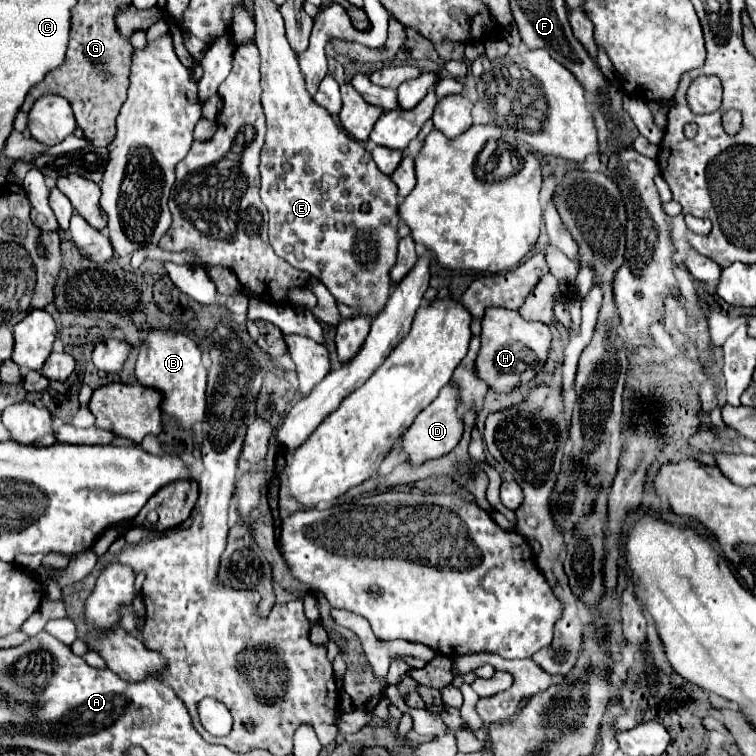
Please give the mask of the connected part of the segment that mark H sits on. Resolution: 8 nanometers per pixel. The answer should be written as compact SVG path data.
M485 308L481 328L481 348L475 360L475 374L491 390L509 394L513 388L531 382L547 364L547 356L551 350L551 330L543 322L527 322L515 310Z

